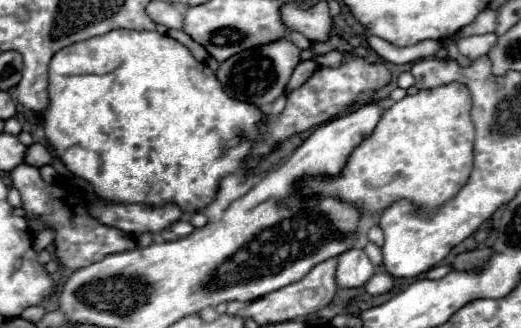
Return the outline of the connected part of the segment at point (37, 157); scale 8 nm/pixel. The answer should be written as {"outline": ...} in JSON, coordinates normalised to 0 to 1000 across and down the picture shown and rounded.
{"outline":[[[63,439],[63,445],[52,457],[52,470],[48,470],[48,494],[52,494],[56,506],[67,506],[67,512],[86,506],[86,500],[98,500],[98,488],[102,488],[102,476],[98,476],[94,451],[83,445],[83,439]]]}

